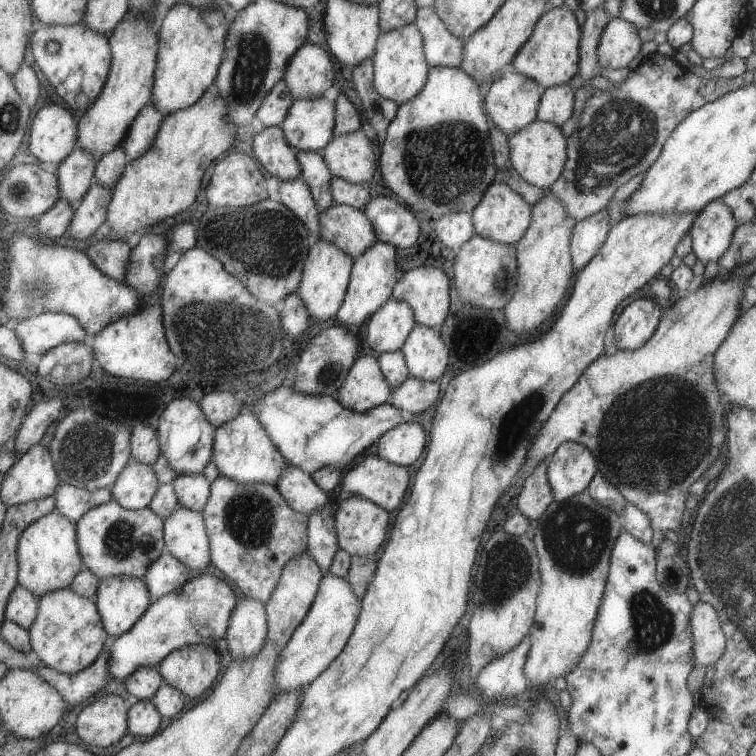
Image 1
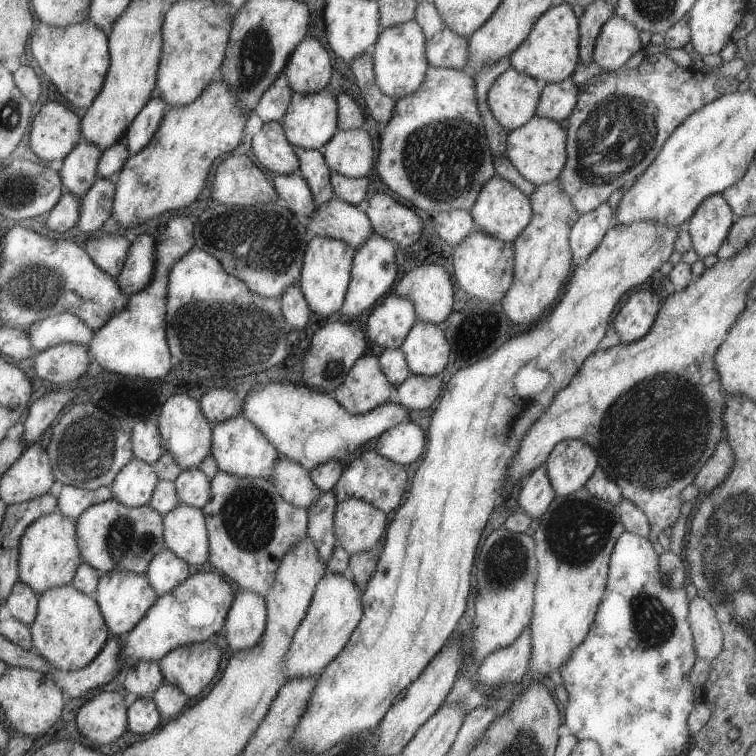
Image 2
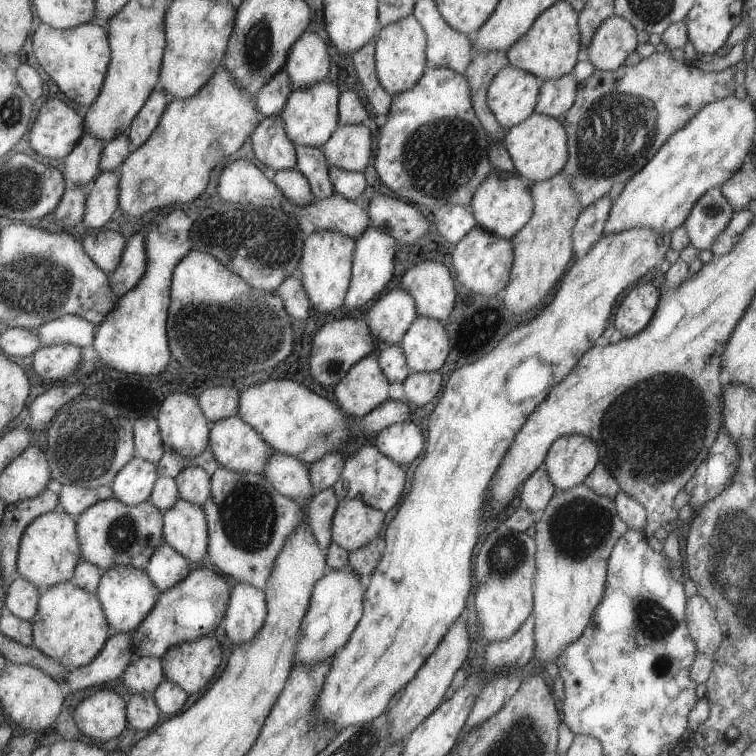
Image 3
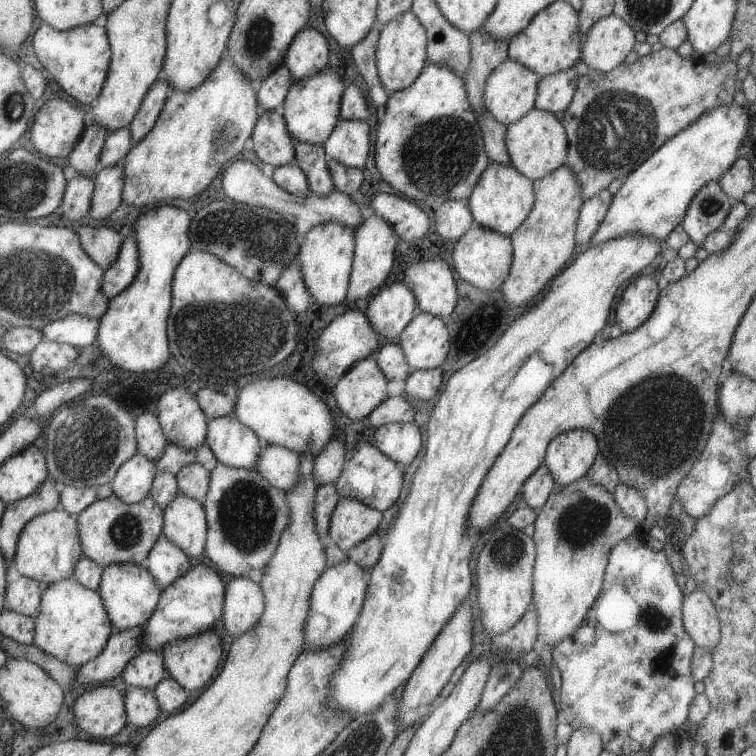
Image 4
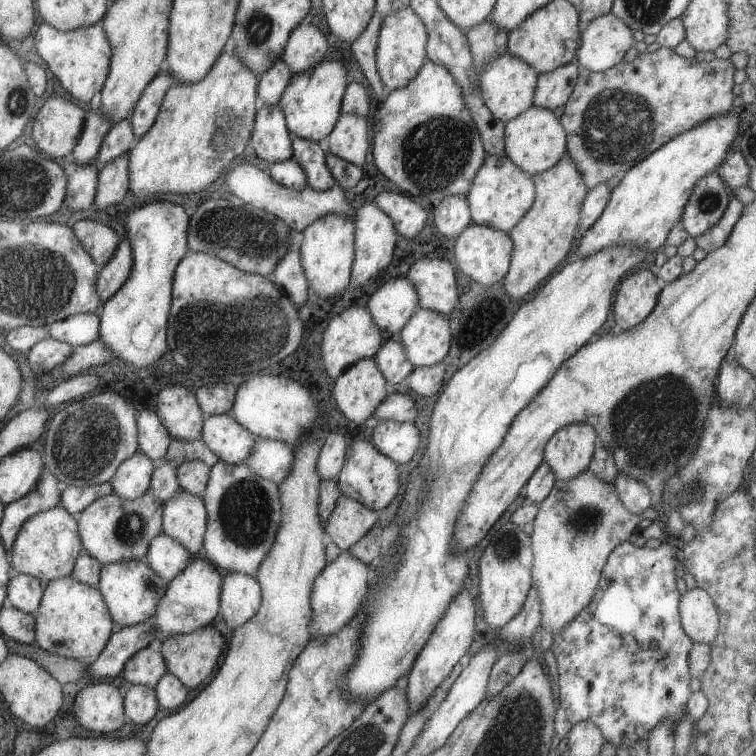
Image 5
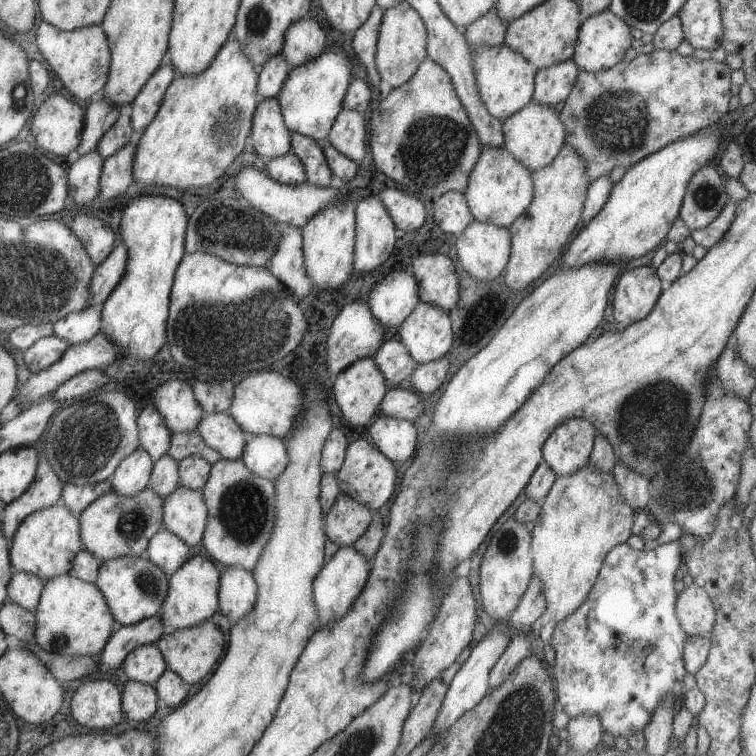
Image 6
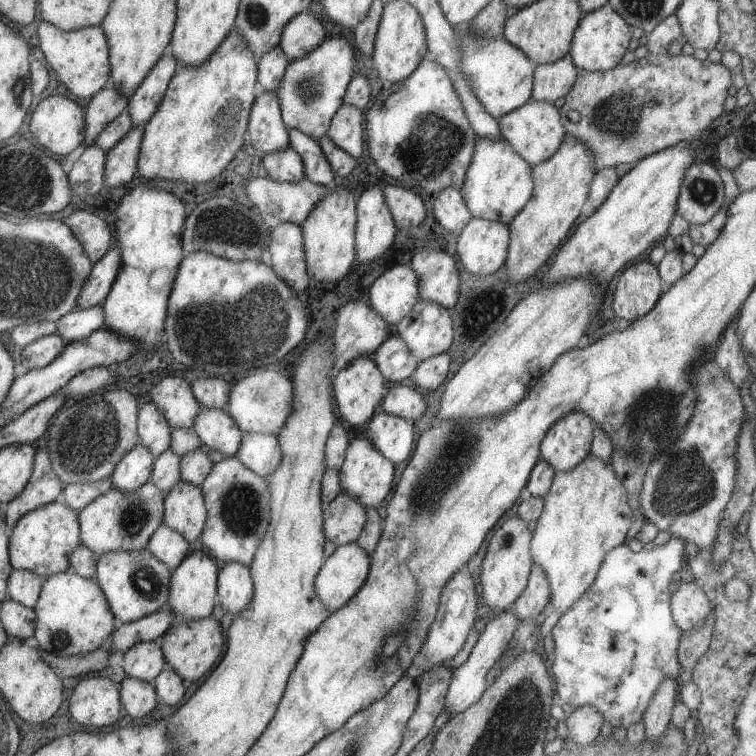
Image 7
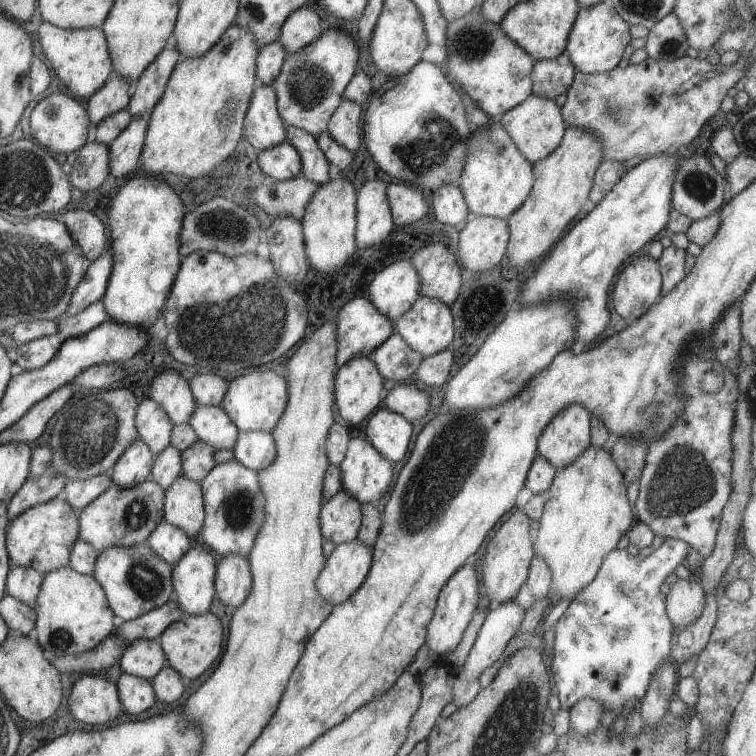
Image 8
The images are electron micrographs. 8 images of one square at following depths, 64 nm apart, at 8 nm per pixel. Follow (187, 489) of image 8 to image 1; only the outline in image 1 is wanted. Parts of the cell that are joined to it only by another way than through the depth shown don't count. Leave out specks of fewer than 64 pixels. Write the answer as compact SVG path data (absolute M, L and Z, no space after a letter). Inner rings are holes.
M180 506L162 521L167 552L182 562L190 574L202 572L210 563L210 550L201 512Z

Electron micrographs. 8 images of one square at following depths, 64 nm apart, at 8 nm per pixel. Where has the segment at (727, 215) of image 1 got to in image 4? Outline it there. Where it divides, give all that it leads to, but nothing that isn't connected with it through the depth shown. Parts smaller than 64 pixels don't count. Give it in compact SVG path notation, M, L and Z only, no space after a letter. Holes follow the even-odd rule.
M711 179L702 184L689 201L681 222L683 230L699 247L705 236L724 222L733 203L734 200L721 190L718 180Z

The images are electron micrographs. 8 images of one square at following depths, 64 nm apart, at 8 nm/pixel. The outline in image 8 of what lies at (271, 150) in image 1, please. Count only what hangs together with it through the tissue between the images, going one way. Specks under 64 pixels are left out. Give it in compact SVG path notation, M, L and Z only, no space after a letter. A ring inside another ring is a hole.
M257 83L243 121L242 135L259 152L286 141L285 125L277 113L277 96L272 86Z

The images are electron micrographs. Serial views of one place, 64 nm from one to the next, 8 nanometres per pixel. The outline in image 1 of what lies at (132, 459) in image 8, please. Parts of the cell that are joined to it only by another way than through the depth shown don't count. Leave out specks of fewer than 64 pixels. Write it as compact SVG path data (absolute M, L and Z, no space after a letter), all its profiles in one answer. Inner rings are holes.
M130 460L109 489L112 500L119 506L137 510L148 506L158 483L151 466Z

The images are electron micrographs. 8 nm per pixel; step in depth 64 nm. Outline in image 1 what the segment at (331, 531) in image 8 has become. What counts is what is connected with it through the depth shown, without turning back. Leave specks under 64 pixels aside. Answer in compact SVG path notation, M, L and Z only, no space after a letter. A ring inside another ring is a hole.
M358 496L342 497L333 516L338 548L347 554L372 556L385 540L389 513Z

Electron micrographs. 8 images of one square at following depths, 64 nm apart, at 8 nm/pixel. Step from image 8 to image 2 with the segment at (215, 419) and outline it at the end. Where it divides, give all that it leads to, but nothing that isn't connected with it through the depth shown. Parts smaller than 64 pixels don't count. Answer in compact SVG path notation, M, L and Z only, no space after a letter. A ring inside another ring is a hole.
M242 414L224 420L211 428L210 455L216 460L219 471L230 475L249 478L268 479L279 453L275 447L259 432L252 422Z

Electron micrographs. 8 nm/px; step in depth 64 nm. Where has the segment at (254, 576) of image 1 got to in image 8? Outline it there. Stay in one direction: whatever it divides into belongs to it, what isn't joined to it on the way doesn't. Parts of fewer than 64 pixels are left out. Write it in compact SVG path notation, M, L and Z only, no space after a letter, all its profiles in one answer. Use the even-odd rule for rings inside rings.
M237 460L216 463L201 480L205 518L199 534L206 546L223 556L249 556L257 532L265 518L265 496L261 494L257 474Z

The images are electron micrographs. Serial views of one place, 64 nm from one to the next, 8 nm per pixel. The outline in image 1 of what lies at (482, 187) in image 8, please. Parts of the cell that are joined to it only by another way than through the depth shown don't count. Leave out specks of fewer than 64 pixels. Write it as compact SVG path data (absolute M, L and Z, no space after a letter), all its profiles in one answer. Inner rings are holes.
M499 179L489 184L477 206L469 213L472 216L475 234L506 245L514 245L523 236L531 218L528 202L525 202L517 191Z

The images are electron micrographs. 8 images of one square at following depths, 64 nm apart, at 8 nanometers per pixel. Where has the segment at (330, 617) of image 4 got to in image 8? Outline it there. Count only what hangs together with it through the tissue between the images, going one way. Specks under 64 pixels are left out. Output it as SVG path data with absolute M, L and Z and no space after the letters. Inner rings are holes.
M357 538L334 546L315 580L321 598L331 606L344 603L365 581L372 562L372 548Z

